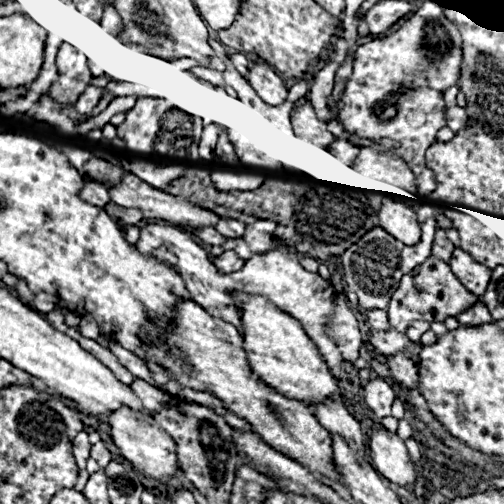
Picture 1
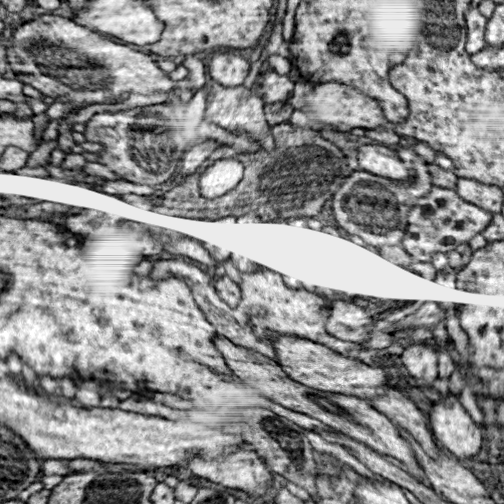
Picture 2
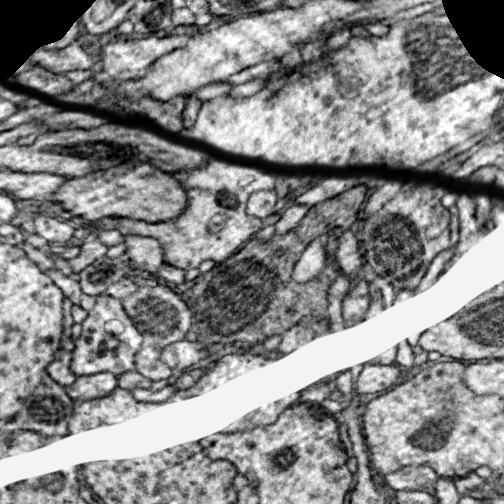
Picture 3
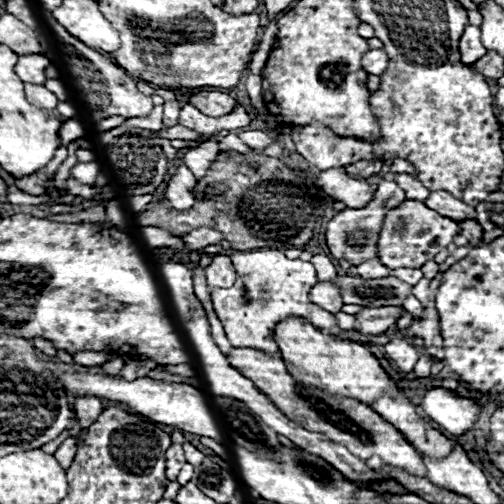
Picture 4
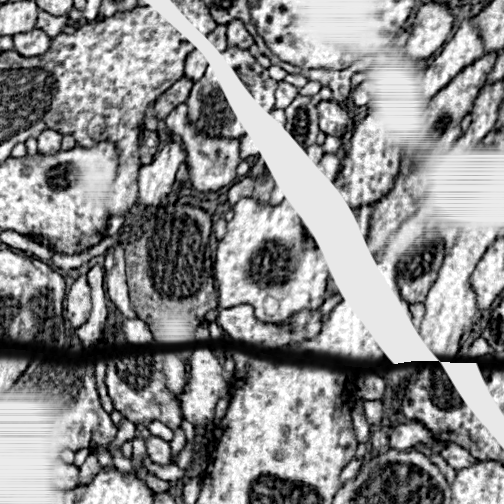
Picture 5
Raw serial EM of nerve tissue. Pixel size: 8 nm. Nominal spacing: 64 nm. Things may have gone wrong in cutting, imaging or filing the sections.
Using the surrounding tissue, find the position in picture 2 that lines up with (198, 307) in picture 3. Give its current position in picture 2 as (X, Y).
(324, 188)

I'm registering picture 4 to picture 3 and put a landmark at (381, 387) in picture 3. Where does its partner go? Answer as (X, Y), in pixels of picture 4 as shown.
(208, 91)

